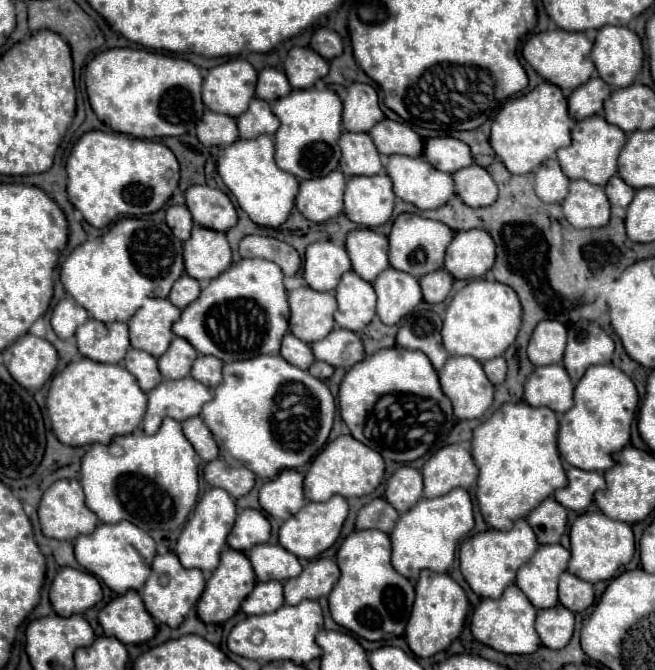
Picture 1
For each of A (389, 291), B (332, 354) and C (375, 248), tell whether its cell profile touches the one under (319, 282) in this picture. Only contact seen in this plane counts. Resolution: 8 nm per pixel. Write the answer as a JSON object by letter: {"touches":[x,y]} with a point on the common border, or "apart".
{"A":"apart","B":"apart","C":{"touches":[347,255]}}

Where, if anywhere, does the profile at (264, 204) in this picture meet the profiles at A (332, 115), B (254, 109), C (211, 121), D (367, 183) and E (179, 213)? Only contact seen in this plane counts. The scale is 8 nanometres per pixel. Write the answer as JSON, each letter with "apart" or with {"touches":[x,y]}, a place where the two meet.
{"A":{"touches":[277,164]},"B":{"touches":[257,136]},"C":{"touches":[230,143]},"D":"apart","E":"apart"}

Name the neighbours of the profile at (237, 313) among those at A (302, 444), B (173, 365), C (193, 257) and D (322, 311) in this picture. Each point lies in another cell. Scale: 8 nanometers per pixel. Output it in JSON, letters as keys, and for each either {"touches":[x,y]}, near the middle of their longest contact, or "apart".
{"A":{"touches":[251,357]},"B":{"touches":[187,341]},"C":{"touches":[218,275]},"D":{"touches":[289,310]}}

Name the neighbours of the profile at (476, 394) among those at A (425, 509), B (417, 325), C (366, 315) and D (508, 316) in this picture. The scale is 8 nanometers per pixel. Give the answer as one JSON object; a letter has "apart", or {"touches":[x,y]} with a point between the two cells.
{"A":"apart","B":{"touches":[443,364]},"C":"apart","D":{"touches":[464,355]}}

